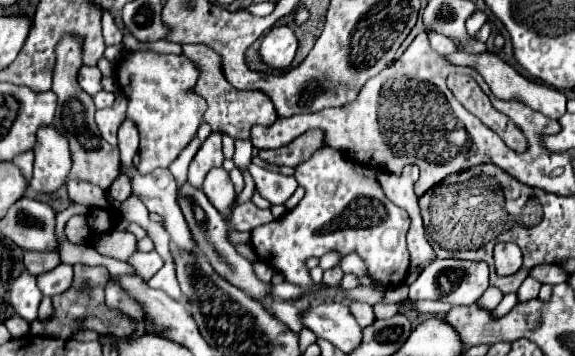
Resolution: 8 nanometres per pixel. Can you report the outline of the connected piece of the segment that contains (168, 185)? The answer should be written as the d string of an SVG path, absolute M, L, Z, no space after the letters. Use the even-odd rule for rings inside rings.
M136 168L130 170L132 190L146 204L150 212L156 212L164 220L164 228L170 234L174 246L182 252L200 254L198 246L194 246L194 238L190 236L190 228L182 210L176 202L176 180L166 168L156 168L148 176L140 176Z

